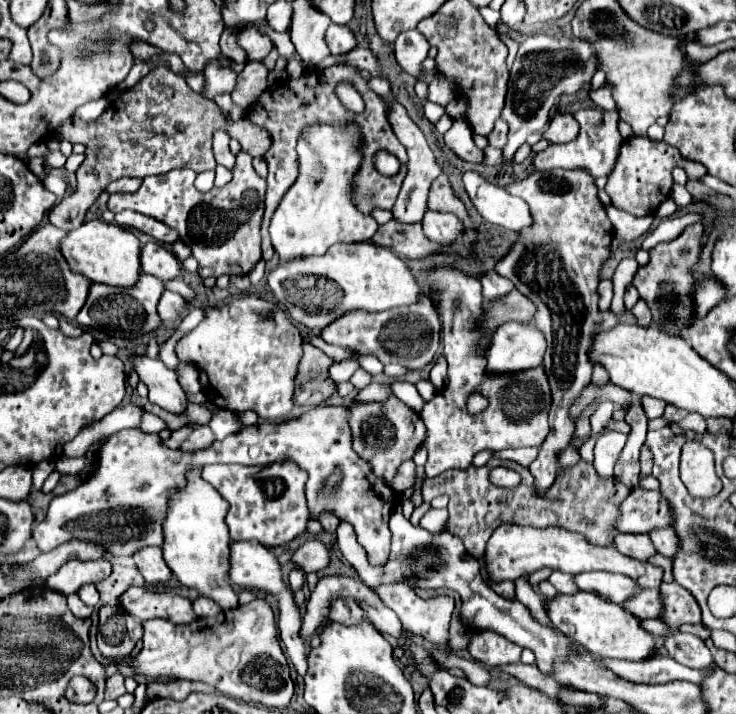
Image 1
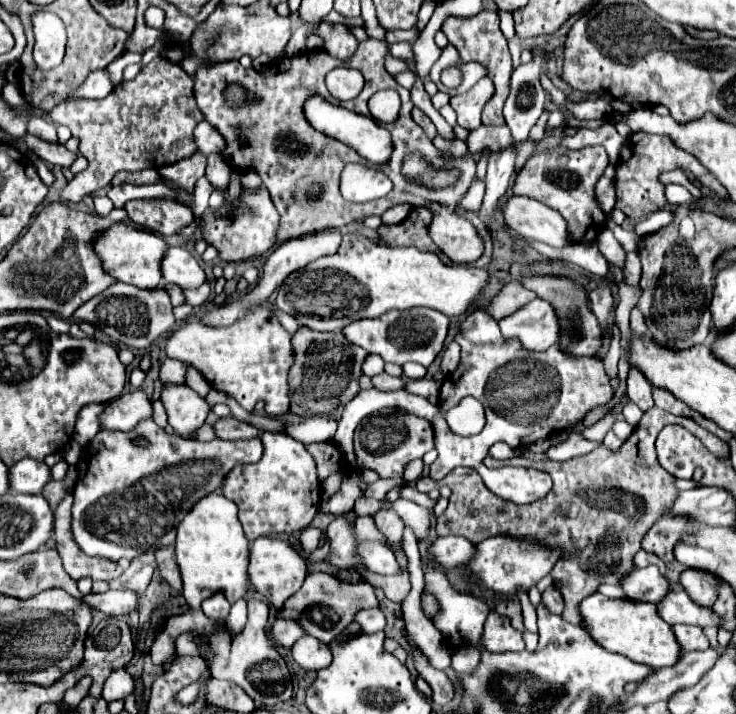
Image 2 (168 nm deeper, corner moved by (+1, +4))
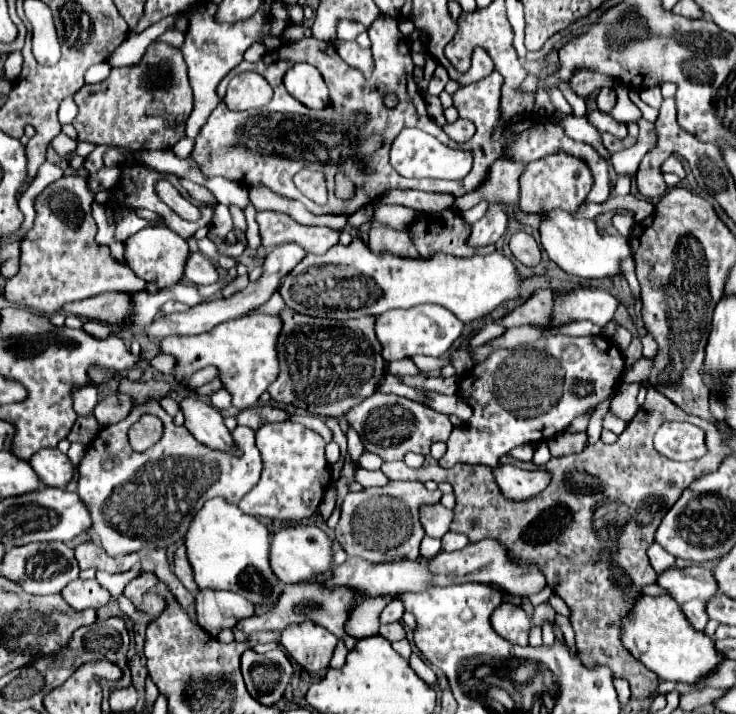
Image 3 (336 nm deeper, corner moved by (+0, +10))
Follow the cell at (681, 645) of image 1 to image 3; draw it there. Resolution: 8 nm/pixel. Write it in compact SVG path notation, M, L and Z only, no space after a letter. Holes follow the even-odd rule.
M692 600L692 602L686 602L682 606L686 618L690 618L690 624L696 628L696 630L704 630L706 622L708 622L708 616L706 616L706 604L702 600Z

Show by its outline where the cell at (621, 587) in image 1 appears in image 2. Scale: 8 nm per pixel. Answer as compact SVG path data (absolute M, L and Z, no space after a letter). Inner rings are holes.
M649 566L643 570L629 570L619 578L619 586L631 600L641 600L641 602L657 602L669 588L675 588L675 584L669 584L657 568Z

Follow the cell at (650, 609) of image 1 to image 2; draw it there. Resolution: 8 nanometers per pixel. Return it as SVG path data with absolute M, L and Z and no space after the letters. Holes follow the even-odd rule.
M671 590L667 592L659 602L657 602L657 614L667 622L667 624L695 624L695 626L717 626L717 616L709 612L709 608L701 608L689 600L689 596L681 590Z

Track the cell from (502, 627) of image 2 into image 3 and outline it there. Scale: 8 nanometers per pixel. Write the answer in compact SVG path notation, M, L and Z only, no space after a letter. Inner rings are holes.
M504 602L498 610L494 610L490 620L492 620L492 628L502 638L520 646L528 646L528 632L532 628L532 622L520 606Z

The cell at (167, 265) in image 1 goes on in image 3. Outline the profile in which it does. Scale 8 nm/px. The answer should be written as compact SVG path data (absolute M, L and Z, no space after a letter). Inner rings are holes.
M192 252L190 262L186 264L186 278L198 286L208 286L218 282L218 270L212 260L202 256L200 252Z

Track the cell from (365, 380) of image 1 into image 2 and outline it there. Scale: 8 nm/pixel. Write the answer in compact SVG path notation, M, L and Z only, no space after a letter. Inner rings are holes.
M385 372L379 374L379 376L373 376L371 380L373 380L373 386L375 386L377 390L399 390L399 388L403 388L403 384L405 384L403 378L393 378L393 376L385 374Z

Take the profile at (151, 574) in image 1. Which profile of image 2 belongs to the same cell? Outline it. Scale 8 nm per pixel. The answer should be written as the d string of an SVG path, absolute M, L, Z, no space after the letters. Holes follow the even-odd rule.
M173 546L157 548L157 550L155 550L155 562L157 562L157 568L159 568L159 572L161 572L161 578L163 578L171 588L175 588L177 592L181 592L181 576L179 576L177 562L173 560Z

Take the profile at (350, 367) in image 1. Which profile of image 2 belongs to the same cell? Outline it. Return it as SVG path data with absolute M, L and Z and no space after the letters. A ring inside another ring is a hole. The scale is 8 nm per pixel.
M369 354L363 362L363 374L367 376L375 376L375 374L381 374L383 372L383 360L379 356L373 356Z

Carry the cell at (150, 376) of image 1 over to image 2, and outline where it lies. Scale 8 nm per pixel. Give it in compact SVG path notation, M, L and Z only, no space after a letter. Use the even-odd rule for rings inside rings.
M163 384L159 400L167 410L169 424L183 438L189 438L205 422L209 412L209 404L187 384Z

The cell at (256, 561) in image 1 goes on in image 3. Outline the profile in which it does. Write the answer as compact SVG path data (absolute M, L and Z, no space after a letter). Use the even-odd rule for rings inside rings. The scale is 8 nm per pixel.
M288 526L274 532L272 536L270 564L274 574L278 574L278 578L282 578L284 584L310 582L318 574L328 572L332 566L332 556L334 556L334 542L318 526Z

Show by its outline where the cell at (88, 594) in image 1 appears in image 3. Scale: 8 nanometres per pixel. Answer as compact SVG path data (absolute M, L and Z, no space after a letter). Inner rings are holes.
M132 568L132 570L128 570L128 572L120 572L120 574L96 572L98 584L100 584L102 588L106 588L114 598L118 598L118 596L124 592L126 584L128 584L132 578L136 578L136 576L140 576L140 568Z

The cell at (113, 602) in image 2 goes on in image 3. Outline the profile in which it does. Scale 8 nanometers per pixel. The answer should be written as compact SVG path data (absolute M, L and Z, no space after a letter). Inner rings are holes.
M80 578L70 582L60 594L76 610L86 610L86 608L98 610L112 600L110 592L102 590L96 580L80 580Z

